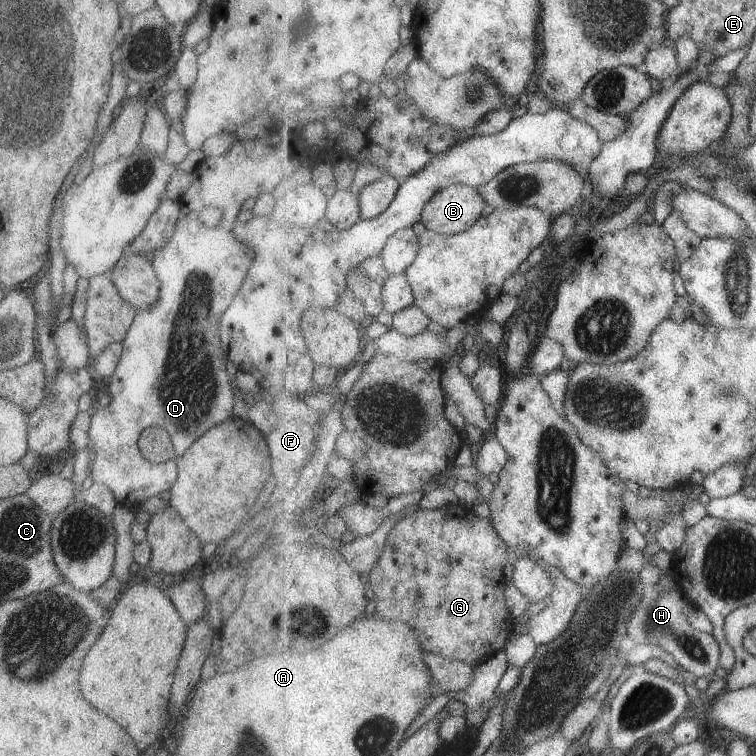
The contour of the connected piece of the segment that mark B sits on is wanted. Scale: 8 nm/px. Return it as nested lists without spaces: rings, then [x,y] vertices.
[[[451,185],[433,196],[425,206],[422,224],[441,234],[459,234],[473,228],[487,206],[477,187]]]

